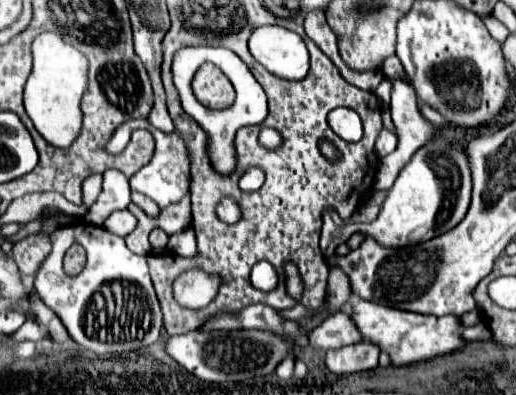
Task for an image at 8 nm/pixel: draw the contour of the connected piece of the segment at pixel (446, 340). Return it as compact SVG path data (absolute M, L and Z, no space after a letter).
M363 298L353 300L349 316L355 322L357 330L361 332L361 336L375 342L383 352L387 352L395 366L405 366L405 364L429 360L441 354L449 354L463 344L457 316L425 316L425 314L415 314L415 312L373 304Z

